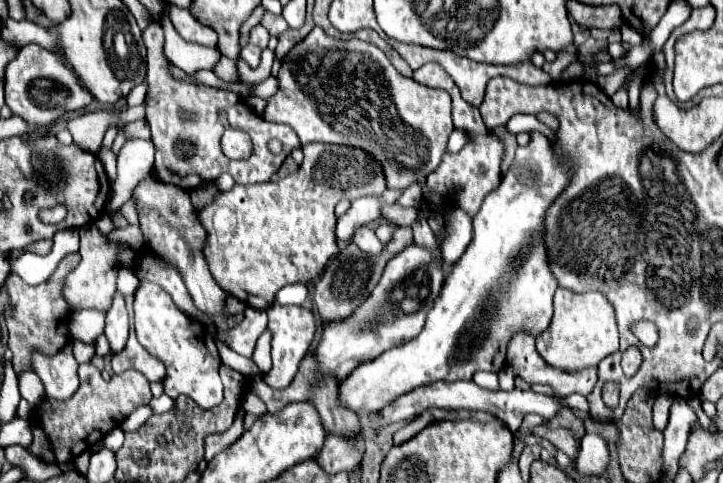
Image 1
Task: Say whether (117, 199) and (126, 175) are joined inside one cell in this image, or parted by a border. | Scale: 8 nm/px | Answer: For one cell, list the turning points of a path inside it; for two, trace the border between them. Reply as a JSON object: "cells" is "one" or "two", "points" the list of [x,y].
{"cells":"one","points":[[122,188]]}

